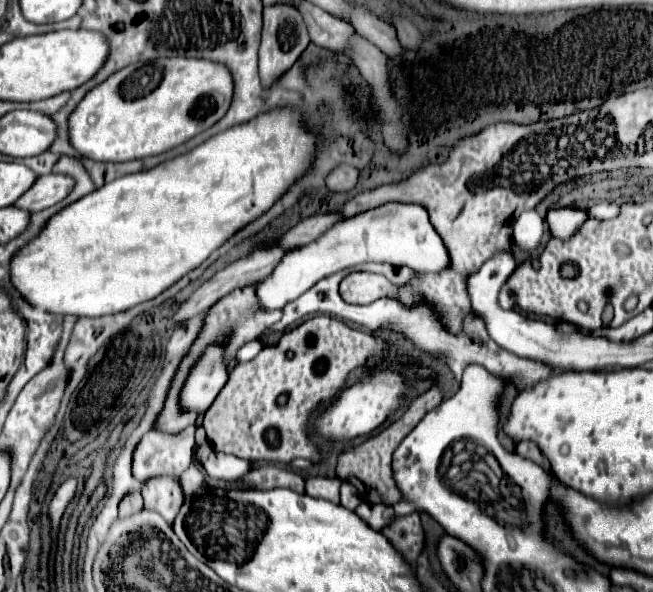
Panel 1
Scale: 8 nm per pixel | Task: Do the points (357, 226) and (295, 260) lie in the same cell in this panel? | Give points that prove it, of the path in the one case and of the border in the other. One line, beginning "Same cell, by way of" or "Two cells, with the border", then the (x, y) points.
Same cell, by way of (336, 254)

